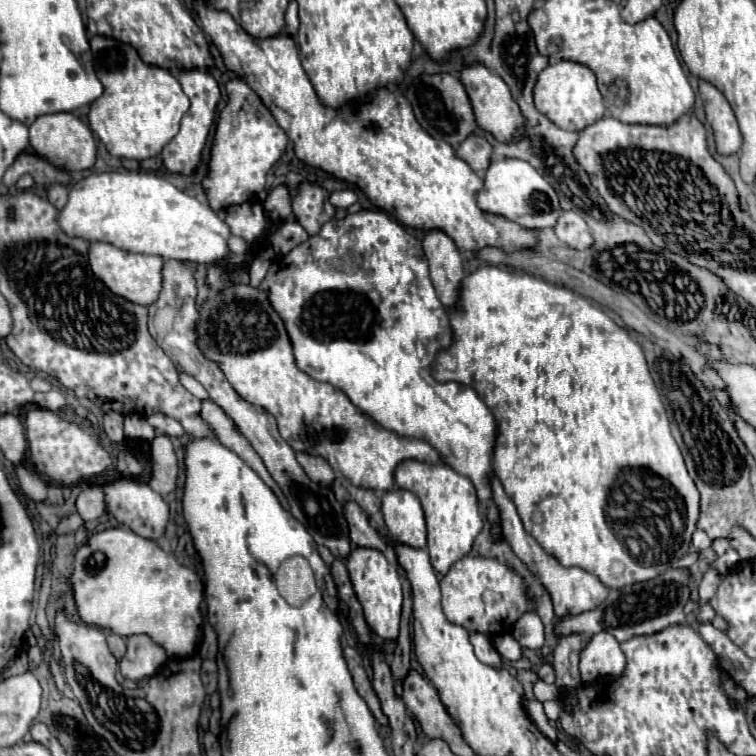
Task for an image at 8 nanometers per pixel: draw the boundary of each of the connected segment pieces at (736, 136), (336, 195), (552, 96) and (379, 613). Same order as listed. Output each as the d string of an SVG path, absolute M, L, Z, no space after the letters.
M707 81L699 83L699 93L705 103L707 123L711 125L713 135L715 135L717 153L719 155L731 155L731 153L737 155L741 149L741 133L739 133L739 125L737 125L731 105L723 97L723 93Z
M343 189L343 191L333 191L329 195L329 201L335 205L335 207L349 207L357 201L357 195L351 191L351 189Z
M555 61L547 69L543 69L537 77L533 89L535 107L547 115L559 129L565 131L583 131L587 125L599 121L605 113L603 97L597 89L595 73L575 61Z
M357 547L347 559L347 569L349 569L351 581L353 581L353 589L357 593L357 599L363 605L367 625L381 639L393 639L395 641L399 637L401 605L403 605L401 579L399 579L397 567L391 565L381 551L367 549L367 547Z

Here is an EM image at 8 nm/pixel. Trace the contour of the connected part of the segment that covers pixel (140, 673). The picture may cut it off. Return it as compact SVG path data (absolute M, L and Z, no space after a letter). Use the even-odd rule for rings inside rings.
M131 635L127 639L127 653L121 659L121 673L127 679L139 681L151 677L167 661L165 651L147 635Z

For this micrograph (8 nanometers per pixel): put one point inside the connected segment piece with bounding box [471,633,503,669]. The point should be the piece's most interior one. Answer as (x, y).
(484, 649)

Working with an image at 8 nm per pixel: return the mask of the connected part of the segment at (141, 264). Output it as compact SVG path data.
M91 243L89 245L89 265L115 295L127 297L127 301L139 303L139 305L151 305L155 297L159 297L161 289L161 269L163 269L163 259L157 255L143 255L143 253L127 253L123 249L117 249L111 243Z

